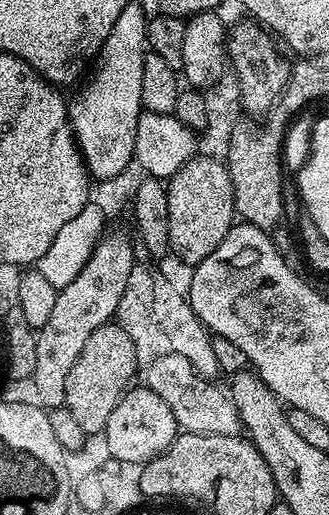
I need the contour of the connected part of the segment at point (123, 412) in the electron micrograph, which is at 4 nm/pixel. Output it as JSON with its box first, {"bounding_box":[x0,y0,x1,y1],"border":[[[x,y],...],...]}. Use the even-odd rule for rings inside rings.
{"bounding_box":[102,387,178,461],"border":[[[133,387],[124,394],[124,398],[114,407],[110,419],[102,434],[108,442],[110,455],[123,461],[152,461],[166,452],[178,432],[178,426],[170,407],[161,396],[147,387]]]}

